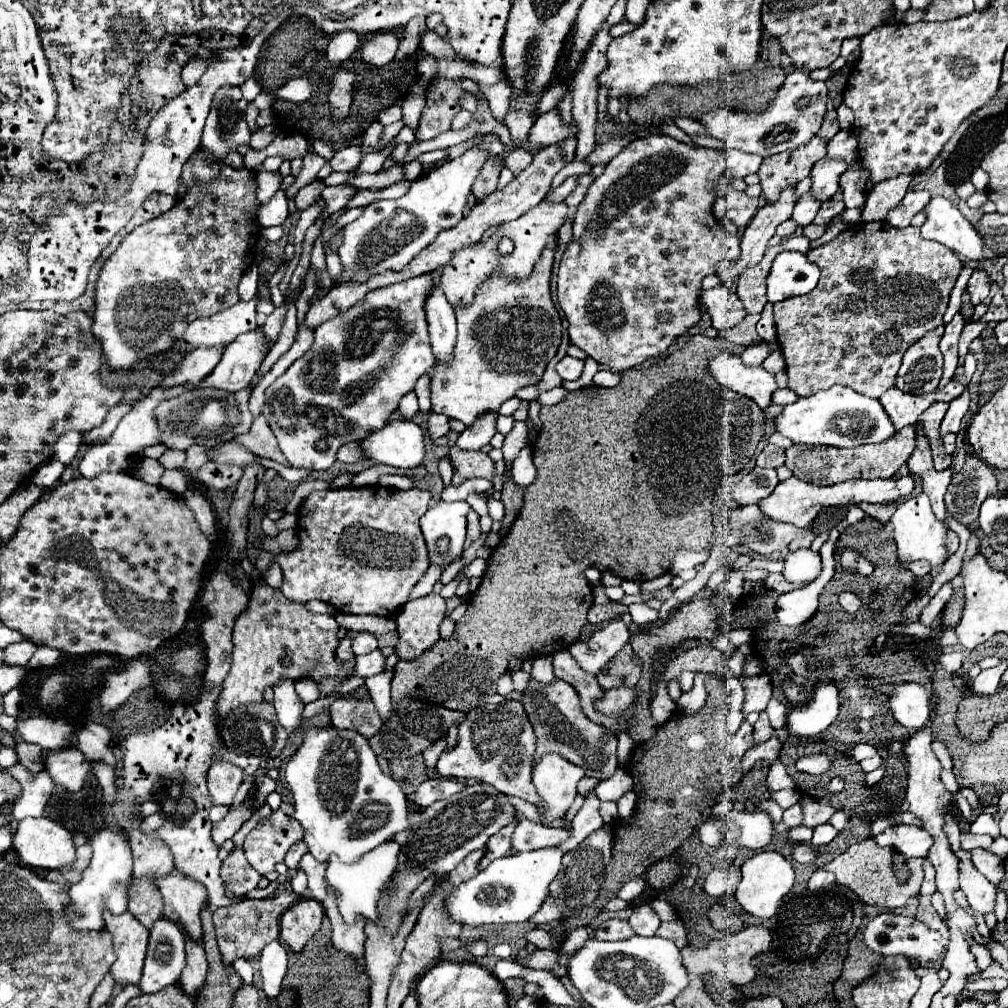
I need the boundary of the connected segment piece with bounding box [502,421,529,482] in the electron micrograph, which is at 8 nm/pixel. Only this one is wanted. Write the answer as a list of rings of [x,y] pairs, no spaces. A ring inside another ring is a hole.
[[[515,421],[514,428],[510,434],[506,434],[502,452],[504,452],[504,474],[502,480],[508,482],[512,480],[512,462],[518,456],[518,452],[524,448],[524,438],[528,436],[529,430],[526,430],[526,424],[522,421]]]

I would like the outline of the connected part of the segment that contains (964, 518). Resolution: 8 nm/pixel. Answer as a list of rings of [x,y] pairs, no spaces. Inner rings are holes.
[[[970,452],[966,454],[962,470],[952,476],[946,492],[946,508],[958,522],[966,522],[966,526],[970,526],[976,522],[980,504],[992,494],[998,496],[994,470]]]

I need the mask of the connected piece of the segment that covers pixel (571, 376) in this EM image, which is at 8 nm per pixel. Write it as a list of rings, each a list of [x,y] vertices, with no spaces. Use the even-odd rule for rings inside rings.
[[[564,356],[558,366],[556,366],[558,374],[562,380],[578,380],[582,370],[584,370],[584,360],[580,358],[572,358],[572,356]]]

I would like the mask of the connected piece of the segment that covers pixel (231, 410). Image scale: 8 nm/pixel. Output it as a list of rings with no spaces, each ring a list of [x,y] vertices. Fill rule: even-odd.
[[[208,388],[208,390],[202,390],[202,392],[192,392],[190,396],[174,398],[174,400],[160,404],[158,410],[156,410],[158,424],[164,430],[160,442],[166,444],[168,448],[186,450],[192,444],[216,446],[218,442],[228,442],[234,436],[248,432],[250,424],[252,424],[252,414],[248,410],[248,396],[250,396],[248,388],[240,390],[236,394]],[[206,400],[212,400],[212,402],[206,402]],[[222,410],[224,410],[224,414],[222,414]]]

